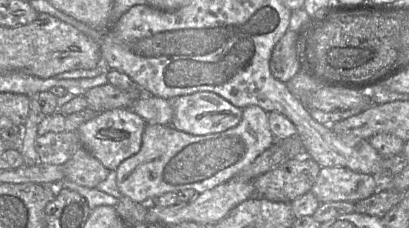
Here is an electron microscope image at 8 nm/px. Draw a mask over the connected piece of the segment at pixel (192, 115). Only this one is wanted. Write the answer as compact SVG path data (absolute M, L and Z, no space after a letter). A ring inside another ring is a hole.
M200 91L171 100L171 125L191 135L219 133L236 127L242 119L242 109L214 92Z

